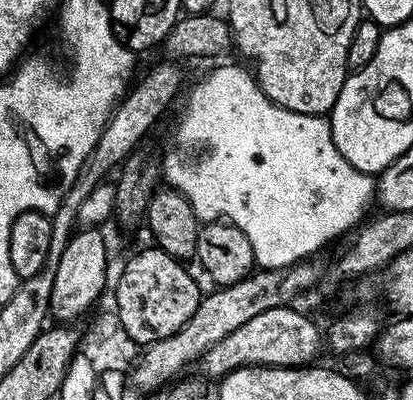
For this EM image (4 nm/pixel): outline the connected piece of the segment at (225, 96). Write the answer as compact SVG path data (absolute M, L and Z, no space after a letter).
M226 64L223 68L208 73L191 90L190 97L186 100L186 109L183 110L182 117L179 118L178 125L174 128L178 144L172 145L164 156L161 155L161 179L175 192L184 194L184 198L188 198L188 202L192 206L192 210L198 215L199 221L222 222L227 220L240 230L244 230L244 234L252 242L254 259L259 269L285 270L291 264L310 258L313 252L320 251L329 240L336 239L341 232L348 231L347 233L349 233L367 215L367 213L365 214L366 207L369 206L370 200L372 204L376 196L376 180L373 175L356 170L356 166L352 166L352 162L348 162L348 158L344 158L344 154L340 154L340 150L336 150L330 121L326 116L309 116L280 107L263 94L257 79L247 69L246 72L234 64Z

